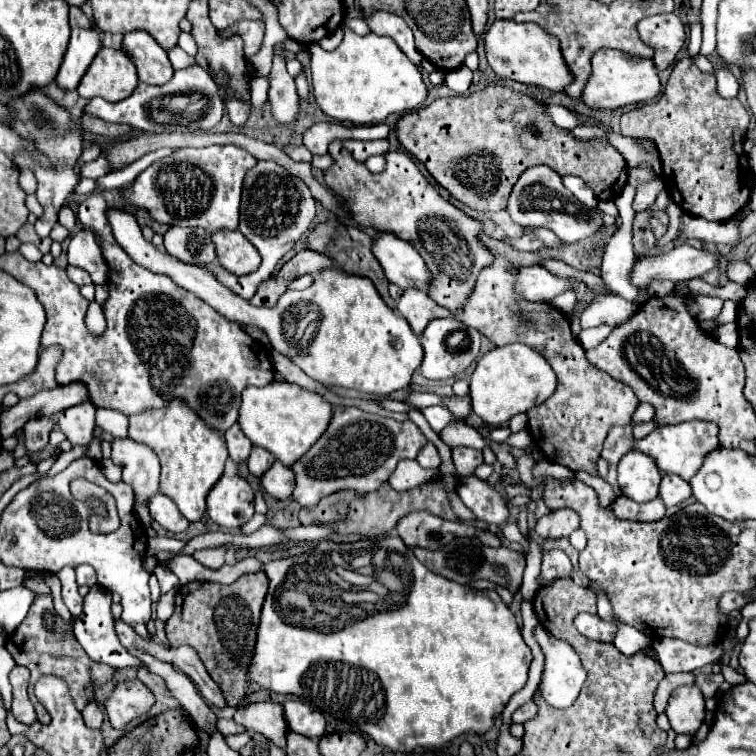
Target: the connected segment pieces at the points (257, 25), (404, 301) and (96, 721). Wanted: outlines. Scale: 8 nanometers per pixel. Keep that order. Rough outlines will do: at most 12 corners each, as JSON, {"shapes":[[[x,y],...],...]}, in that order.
{"shapes":[[[239,21],[219,31],[241,35],[249,59],[263,43],[263,21]],[[403,291],[397,309],[415,335],[451,317],[425,291]],[[97,699],[85,705],[83,719],[95,729],[103,723]]]}

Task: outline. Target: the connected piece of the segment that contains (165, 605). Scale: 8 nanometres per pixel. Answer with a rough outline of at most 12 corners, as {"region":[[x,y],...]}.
{"region":[[175,591],[157,603],[157,619],[165,623],[173,615]]}

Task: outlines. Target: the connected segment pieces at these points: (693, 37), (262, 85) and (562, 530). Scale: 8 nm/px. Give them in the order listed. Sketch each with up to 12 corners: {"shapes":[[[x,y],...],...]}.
{"shapes":[[[701,23],[691,27],[687,53],[699,55]],[[267,77],[251,79],[251,103],[261,107],[267,101]],[[557,509],[537,521],[539,537],[569,537],[579,527],[575,511]]]}

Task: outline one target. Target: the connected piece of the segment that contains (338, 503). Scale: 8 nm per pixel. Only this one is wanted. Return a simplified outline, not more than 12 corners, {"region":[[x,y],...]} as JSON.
{"region":[[439,479],[403,491],[323,497],[299,511],[301,525],[387,535],[401,517],[429,511],[457,519]]}

